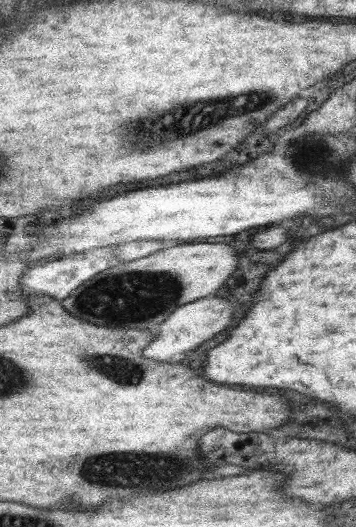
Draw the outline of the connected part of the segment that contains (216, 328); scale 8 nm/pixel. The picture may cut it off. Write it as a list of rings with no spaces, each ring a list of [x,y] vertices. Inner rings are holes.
[[[204,298],[198,302],[185,304],[177,308],[170,318],[166,318],[165,322],[160,324],[159,330],[156,331],[156,340],[143,350],[143,356],[152,360],[172,362],[172,358],[180,356],[182,352],[196,350],[202,342],[224,332],[232,324],[232,320],[240,308],[242,308],[242,304],[238,300],[226,300],[226,298]]]

